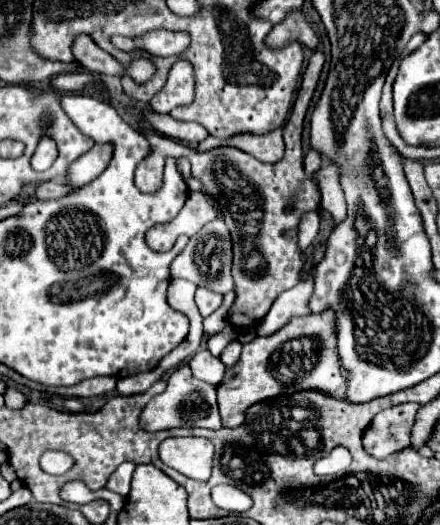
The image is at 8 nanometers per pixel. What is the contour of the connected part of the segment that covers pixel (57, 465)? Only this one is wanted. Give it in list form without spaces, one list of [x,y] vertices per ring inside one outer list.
[[[47,450],[41,455],[41,463],[47,463],[47,473],[53,475],[65,474],[74,465],[74,459],[60,450]]]

